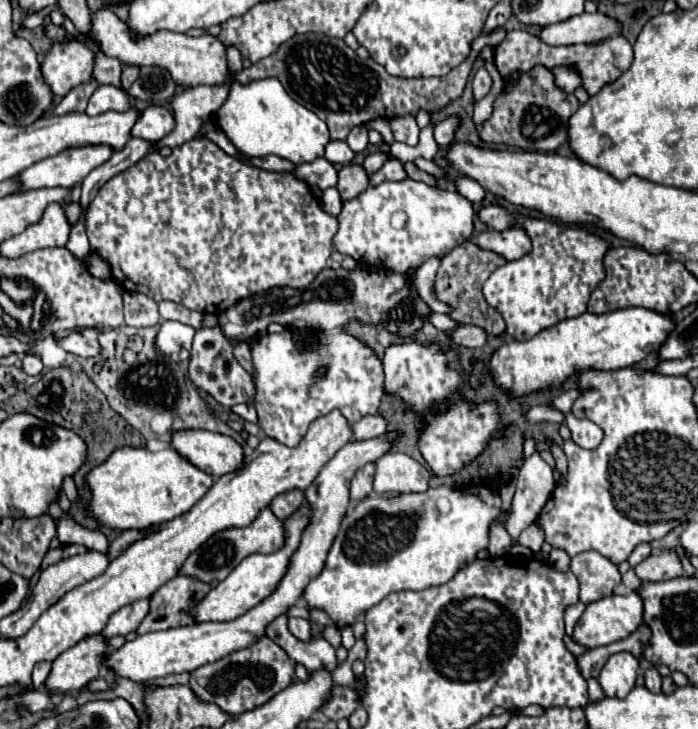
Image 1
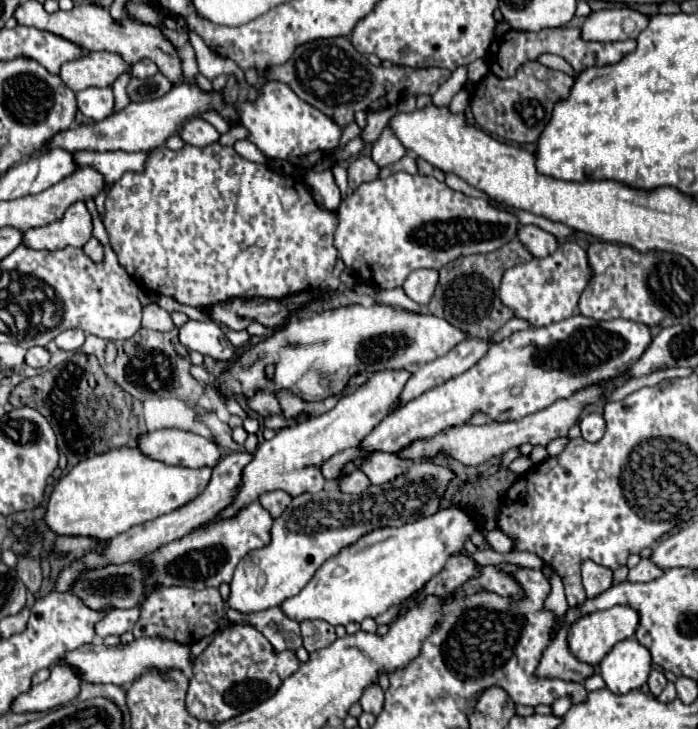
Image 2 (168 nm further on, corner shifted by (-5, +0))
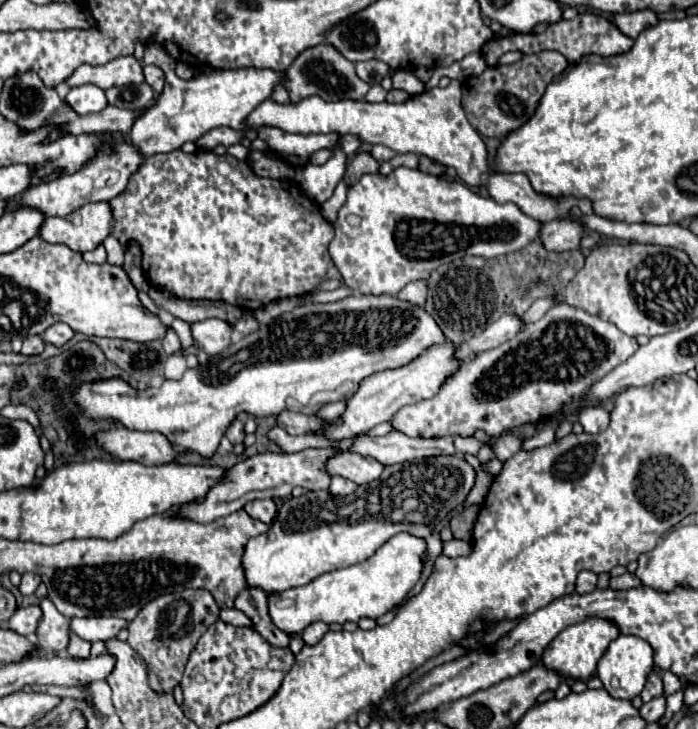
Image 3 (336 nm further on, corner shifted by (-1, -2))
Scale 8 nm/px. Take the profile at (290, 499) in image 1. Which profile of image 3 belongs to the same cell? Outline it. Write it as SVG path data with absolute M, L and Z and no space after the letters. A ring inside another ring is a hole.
M256 499L256 501L250 501L250 503L246 503L246 513L250 515L250 517L254 517L254 519L258 519L258 521L262 521L262 523L272 523L272 519L274 519L274 515L276 515L276 503L274 503L274 499Z

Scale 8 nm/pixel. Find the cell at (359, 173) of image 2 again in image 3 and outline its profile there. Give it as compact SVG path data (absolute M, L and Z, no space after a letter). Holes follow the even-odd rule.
M356 153L356 157L346 167L344 183L348 187L352 187L362 175L366 175L366 173L378 173L378 167L380 167L378 161L370 153Z

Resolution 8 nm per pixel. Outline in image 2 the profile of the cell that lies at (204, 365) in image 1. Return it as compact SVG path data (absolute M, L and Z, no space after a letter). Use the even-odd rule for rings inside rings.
M258 391L254 397L248 399L248 405L256 413L260 413L264 417L268 417L268 415L282 415L282 407L280 407L280 401L278 401L276 395L268 395L268 393L260 393Z

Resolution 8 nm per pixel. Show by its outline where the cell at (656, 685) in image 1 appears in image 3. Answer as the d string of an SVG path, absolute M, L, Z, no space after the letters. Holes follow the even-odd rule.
M650 673L648 675L648 681L646 681L646 687L644 687L644 691L642 691L642 699L644 699L644 703L648 703L650 699L654 699L654 697L658 697L658 695L662 695L664 691L662 691L662 679L660 679L660 675L658 673Z

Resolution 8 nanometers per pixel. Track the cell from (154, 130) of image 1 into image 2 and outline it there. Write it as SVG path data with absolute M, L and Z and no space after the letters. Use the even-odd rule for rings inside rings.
M192 119L192 123L188 123L188 127L184 127L184 131L180 131L180 137L186 143L190 143L190 145L206 147L210 143L216 143L220 139L220 133L208 121L204 121L204 119Z

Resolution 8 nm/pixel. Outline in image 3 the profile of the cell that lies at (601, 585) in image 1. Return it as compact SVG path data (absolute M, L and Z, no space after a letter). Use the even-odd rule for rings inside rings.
M580 571L576 579L576 593L590 593L596 589L598 575L592 571Z

